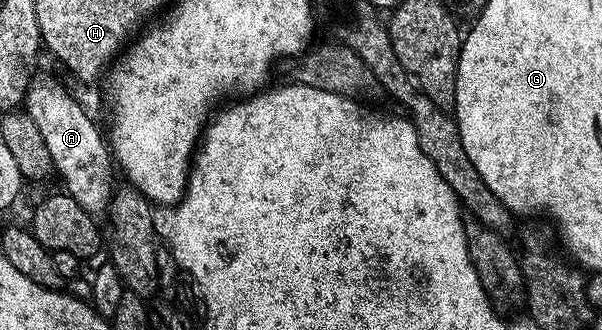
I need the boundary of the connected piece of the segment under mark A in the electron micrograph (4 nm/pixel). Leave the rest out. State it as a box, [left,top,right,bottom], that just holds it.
[23,75,113,215]

